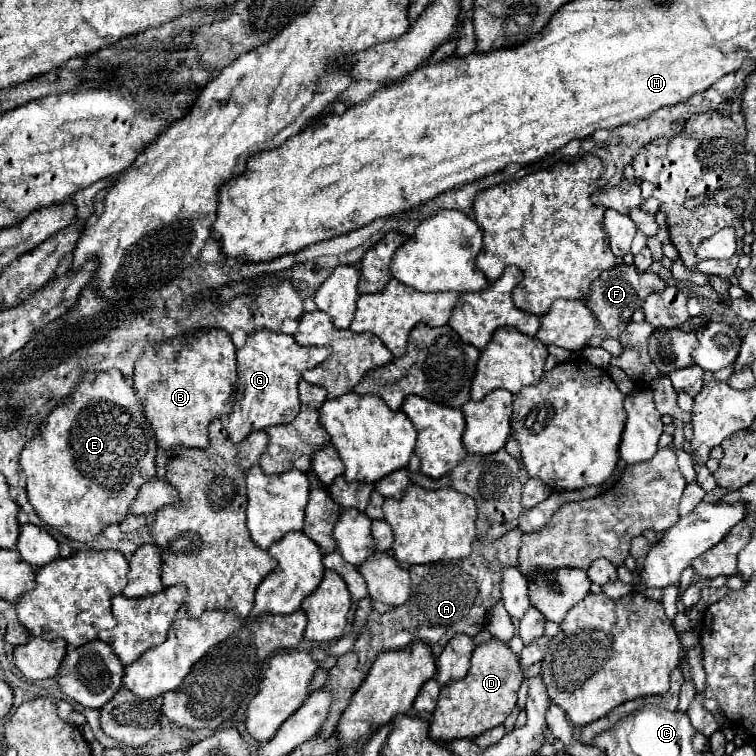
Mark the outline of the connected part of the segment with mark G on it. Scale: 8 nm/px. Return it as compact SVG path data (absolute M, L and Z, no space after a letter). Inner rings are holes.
M255 331L247 337L245 345L237 349L237 383L239 383L239 395L235 397L235 407L229 417L227 417L227 431L229 439L233 443L241 443L251 431L255 429L267 429L271 425L279 423L291 423L297 413L299 413L299 393L297 393L297 383L301 379L301 373L305 369L313 369L319 363L323 363L331 355L329 347L301 347L295 343L291 335L285 333L275 333L275 331Z

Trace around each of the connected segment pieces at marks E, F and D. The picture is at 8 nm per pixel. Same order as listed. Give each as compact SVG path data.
M121 371L85 373L73 395L69 395L63 405L51 409L33 439L29 439L21 451L21 469L27 477L27 497L43 523L55 527L73 541L89 543L107 525L125 519L139 485L155 477L155 453L157 441L153 429L149 427L141 401Z
M617 263L613 269L601 273L593 283L591 283L591 291L585 297L585 305L589 307L589 311L595 315L595 319L599 321L599 325L609 331L613 327L617 327L619 323L627 323L631 321L631 315L635 309L641 307L641 303L645 301L645 297L649 293L661 291L665 287L665 283L659 279L659 275L655 275L653 271L637 271L633 265L625 265L625 263Z
M489 639L475 647L471 655L471 669L465 679L453 681L441 689L437 707L431 721L431 739L453 741L453 739L475 739L477 735L493 729L505 721L517 703L517 691L523 683L523 671L519 657L509 649L507 643Z

